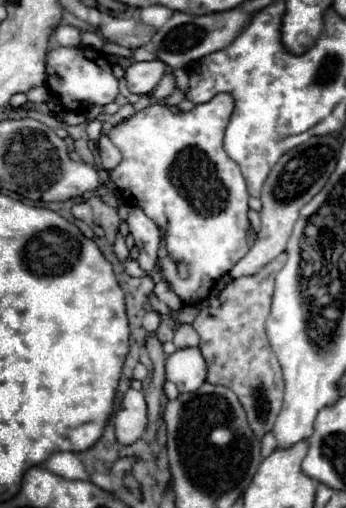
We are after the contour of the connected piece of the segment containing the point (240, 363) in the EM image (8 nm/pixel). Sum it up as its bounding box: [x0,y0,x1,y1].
[192,252,286,438]

